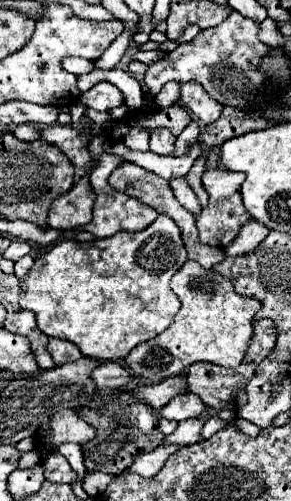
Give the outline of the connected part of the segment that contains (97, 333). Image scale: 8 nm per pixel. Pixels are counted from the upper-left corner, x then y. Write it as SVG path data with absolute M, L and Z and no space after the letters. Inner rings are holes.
M163 215L157 217L153 225L137 233L121 231L109 239L86 243L65 239L57 243L49 253L39 257L27 271L27 275L21 279L19 305L37 315L37 325L45 335L69 339L79 347L85 357L91 357L95 361L125 359L133 347L157 337L171 325L181 303L179 297L171 291L169 281L185 261L187 253L181 241L179 227Z

